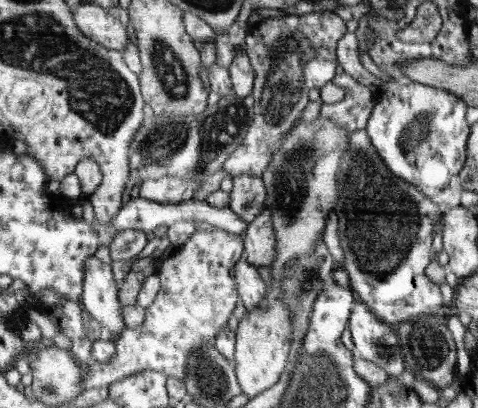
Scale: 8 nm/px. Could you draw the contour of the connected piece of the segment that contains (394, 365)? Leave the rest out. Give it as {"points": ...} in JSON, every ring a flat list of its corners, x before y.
{"points":[[358,301,353,307,348,329,353,339,353,351,360,358,385,369,391,377,399,377,407,371,400,339,387,322,381,322,369,310,365,302]]}

